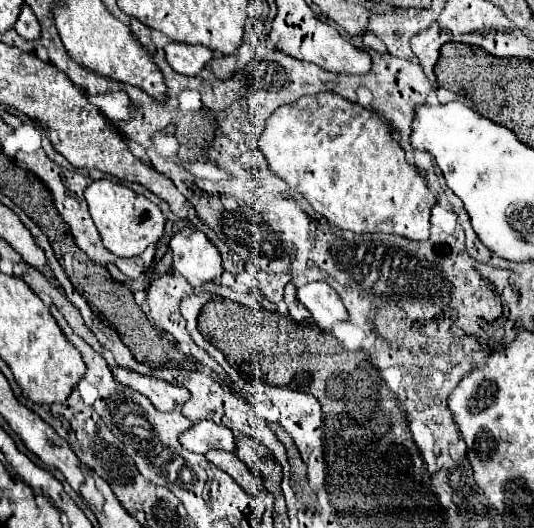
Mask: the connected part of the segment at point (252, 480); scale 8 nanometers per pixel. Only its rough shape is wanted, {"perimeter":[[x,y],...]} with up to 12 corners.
{"perimeter":[[212,449],[206,459],[226,471],[246,493],[258,477],[234,453]]}

